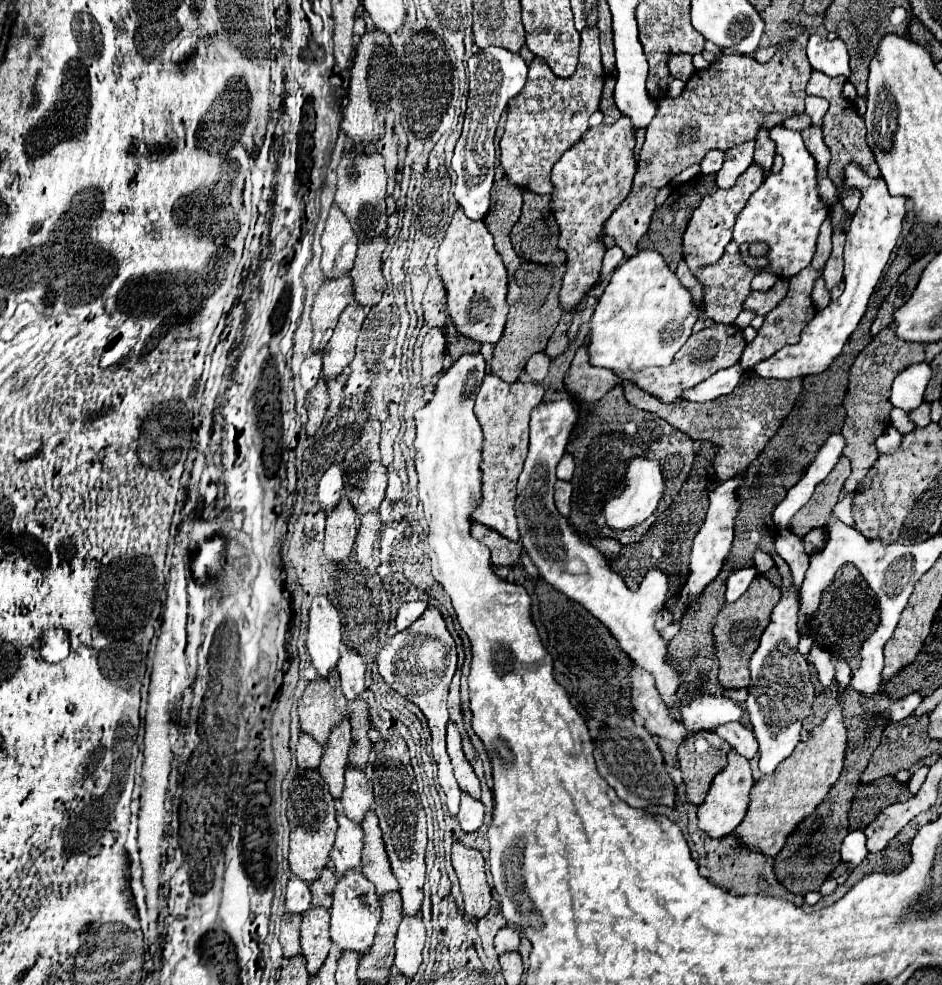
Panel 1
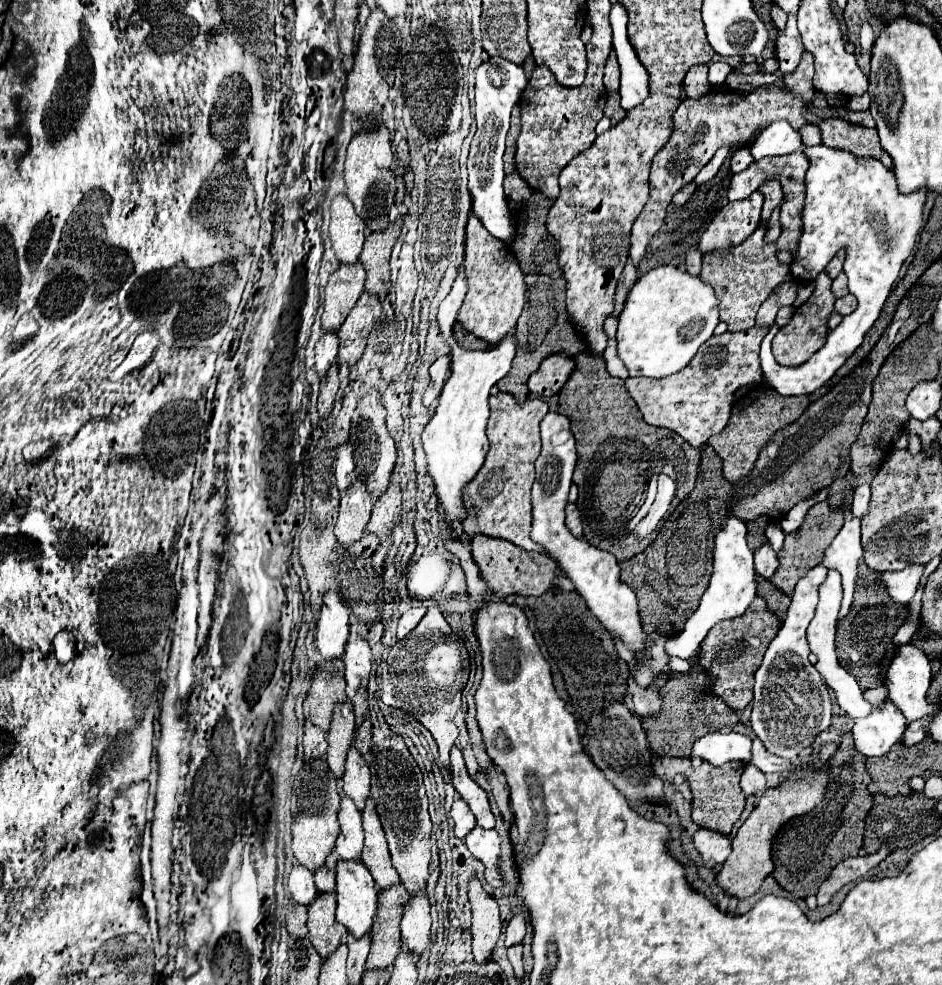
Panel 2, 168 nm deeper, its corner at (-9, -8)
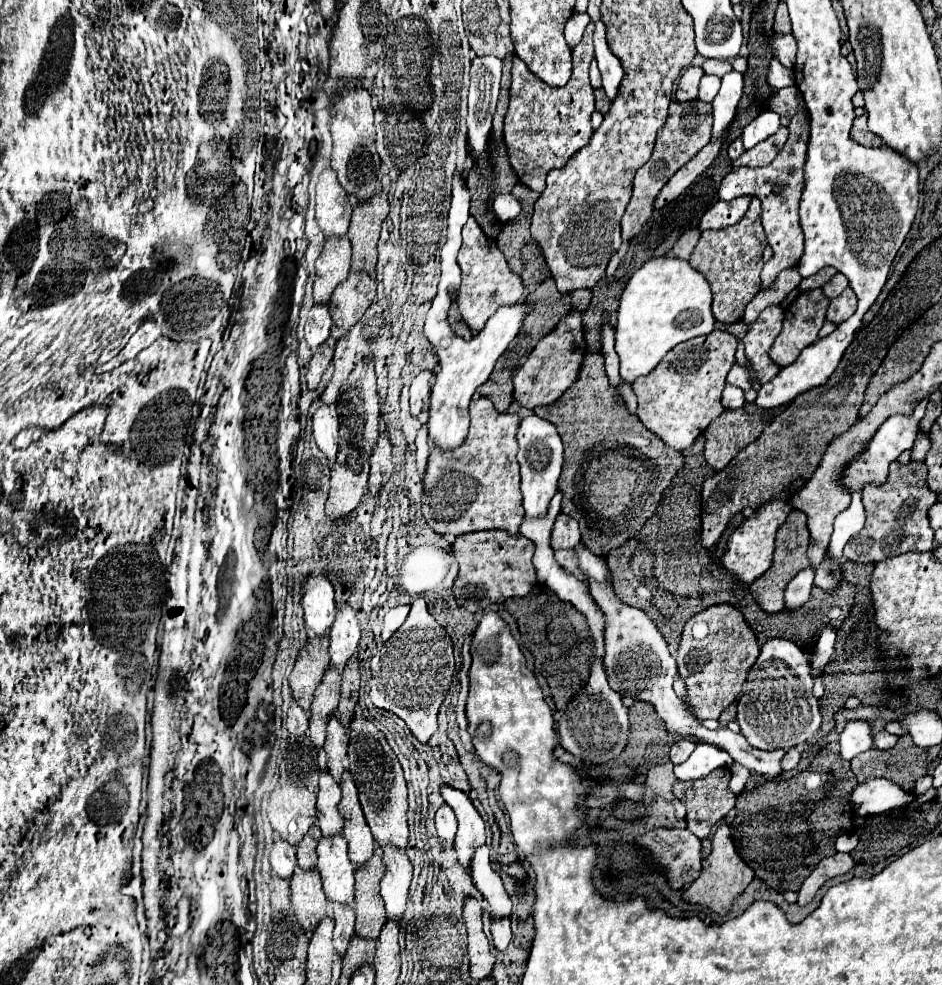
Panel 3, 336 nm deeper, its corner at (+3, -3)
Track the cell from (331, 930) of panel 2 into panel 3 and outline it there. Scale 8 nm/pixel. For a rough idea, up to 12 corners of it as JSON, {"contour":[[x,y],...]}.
{"contour":[[296,867],[292,907],[306,935],[326,915],[318,869]]}

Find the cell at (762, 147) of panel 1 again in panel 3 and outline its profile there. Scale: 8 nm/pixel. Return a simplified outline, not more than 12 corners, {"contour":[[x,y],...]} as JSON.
{"contour":[[760,199],[740,223],[704,231],[690,265],[712,313],[736,323],[760,291]]}

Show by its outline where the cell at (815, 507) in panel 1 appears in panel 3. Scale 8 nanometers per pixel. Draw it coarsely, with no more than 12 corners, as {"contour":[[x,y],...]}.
{"contour":[[806,515],[778,529],[774,565],[750,585],[766,613],[784,609],[784,589],[810,567]]}

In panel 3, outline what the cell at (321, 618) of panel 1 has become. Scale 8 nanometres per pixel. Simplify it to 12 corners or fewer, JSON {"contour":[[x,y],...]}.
{"contour":[[308,575],[302,609],[306,627],[326,635],[336,615],[334,587]]}

